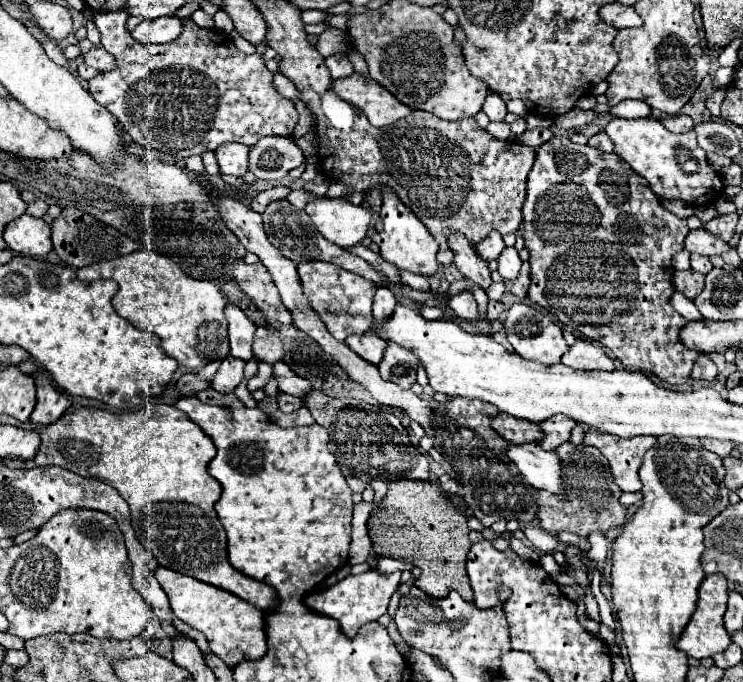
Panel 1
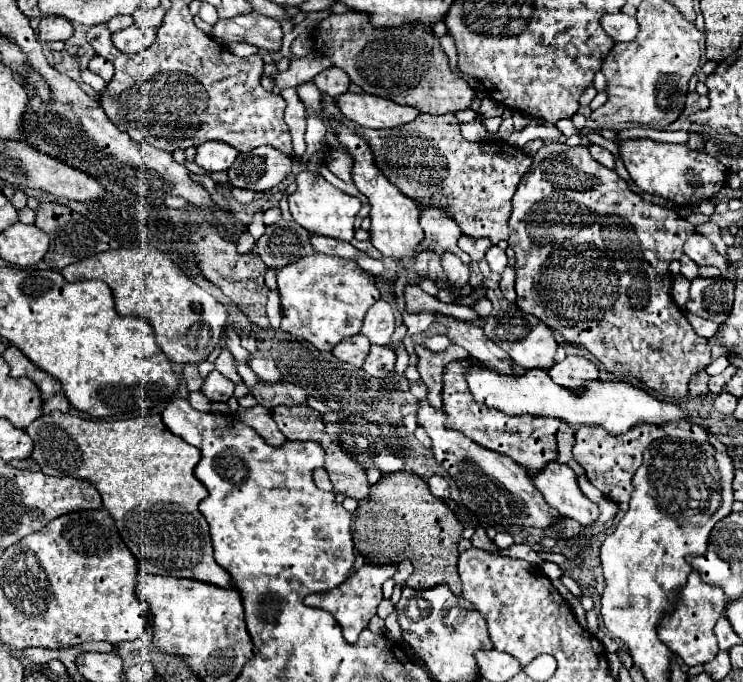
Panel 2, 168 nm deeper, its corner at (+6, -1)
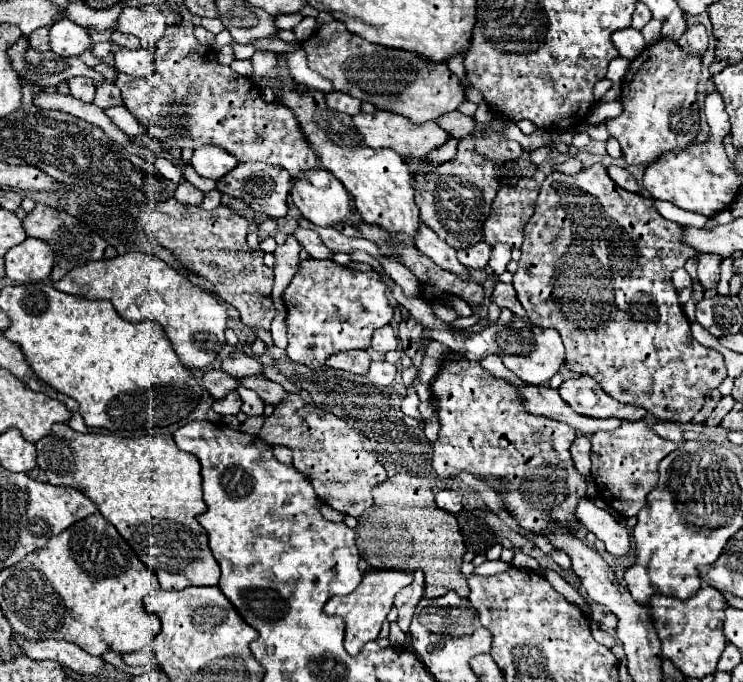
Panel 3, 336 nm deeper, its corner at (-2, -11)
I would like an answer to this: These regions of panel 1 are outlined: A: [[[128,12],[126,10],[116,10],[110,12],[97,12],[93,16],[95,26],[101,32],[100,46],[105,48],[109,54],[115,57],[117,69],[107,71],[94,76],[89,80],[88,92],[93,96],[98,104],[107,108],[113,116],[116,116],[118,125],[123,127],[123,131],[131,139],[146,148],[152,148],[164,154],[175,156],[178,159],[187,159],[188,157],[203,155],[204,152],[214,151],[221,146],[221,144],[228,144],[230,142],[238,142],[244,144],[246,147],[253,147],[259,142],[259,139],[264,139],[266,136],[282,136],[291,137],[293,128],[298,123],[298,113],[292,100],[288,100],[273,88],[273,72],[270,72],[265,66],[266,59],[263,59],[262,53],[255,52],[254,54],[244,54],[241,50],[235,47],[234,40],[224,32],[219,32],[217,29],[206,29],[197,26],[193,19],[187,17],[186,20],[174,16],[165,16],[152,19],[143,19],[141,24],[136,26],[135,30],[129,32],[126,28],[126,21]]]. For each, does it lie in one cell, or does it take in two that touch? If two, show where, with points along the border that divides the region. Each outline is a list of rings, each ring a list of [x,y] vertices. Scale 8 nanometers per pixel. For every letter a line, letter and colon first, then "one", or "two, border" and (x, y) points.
A: two, border (185, 20), (184, 27), (180, 33), (166, 43), (140, 43), (130, 35), (130, 32)

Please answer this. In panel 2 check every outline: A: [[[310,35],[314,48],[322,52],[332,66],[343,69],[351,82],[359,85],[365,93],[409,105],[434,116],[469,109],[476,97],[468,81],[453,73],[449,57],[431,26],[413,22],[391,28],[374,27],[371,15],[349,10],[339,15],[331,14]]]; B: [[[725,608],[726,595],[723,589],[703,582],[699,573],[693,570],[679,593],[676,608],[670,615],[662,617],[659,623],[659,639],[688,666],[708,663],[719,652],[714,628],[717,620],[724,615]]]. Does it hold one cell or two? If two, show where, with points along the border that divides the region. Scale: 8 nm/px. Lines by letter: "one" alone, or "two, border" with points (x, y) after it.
A: one
B: one

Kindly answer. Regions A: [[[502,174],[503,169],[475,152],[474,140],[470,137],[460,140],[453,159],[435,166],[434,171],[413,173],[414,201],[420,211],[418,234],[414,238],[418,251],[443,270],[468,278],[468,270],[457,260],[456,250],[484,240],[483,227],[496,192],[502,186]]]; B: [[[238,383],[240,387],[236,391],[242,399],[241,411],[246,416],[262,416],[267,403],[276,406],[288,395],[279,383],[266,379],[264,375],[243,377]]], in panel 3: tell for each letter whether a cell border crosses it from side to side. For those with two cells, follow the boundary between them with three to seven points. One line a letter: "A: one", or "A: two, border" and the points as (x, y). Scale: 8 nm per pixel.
A: two, border (420, 222), (424, 222), (441, 239), (456, 249)
B: two, border (240, 386), (242, 385), (254, 390), (266, 403)

